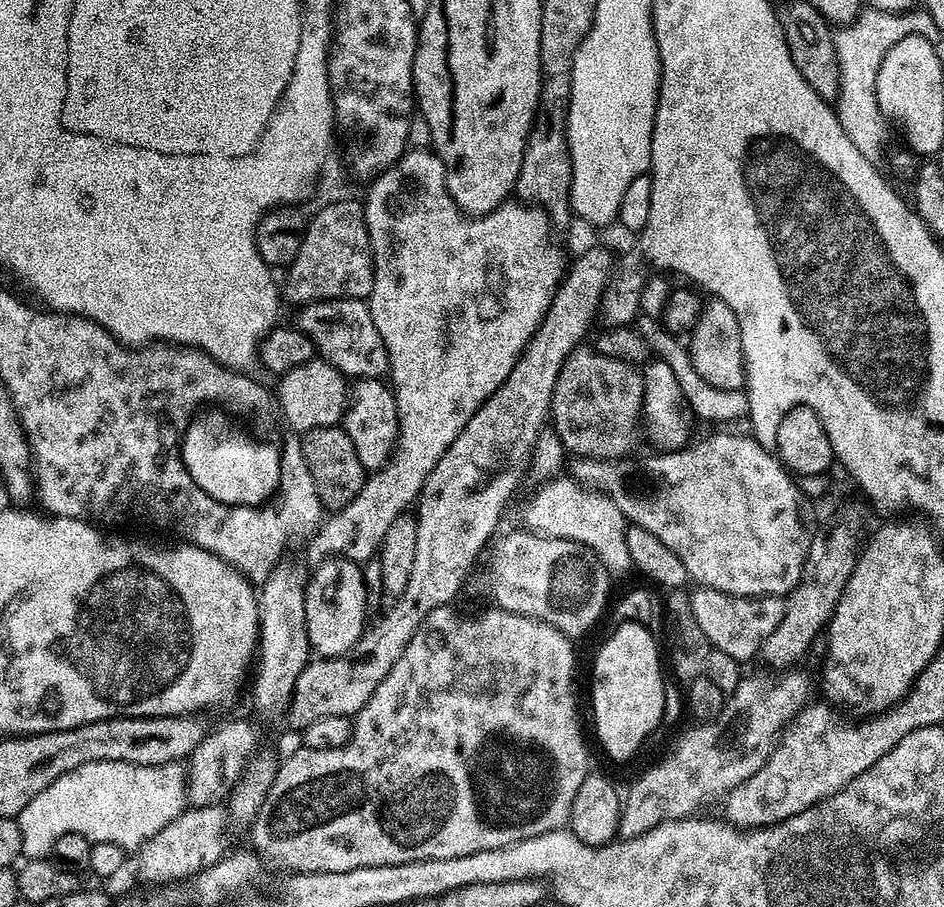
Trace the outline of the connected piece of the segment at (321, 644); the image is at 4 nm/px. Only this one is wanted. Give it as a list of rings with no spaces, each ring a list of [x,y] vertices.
[[[330,556],[313,568],[316,569],[312,577],[307,577],[304,585],[306,630],[311,651],[320,658],[349,655],[370,620],[364,569],[357,561],[347,560],[344,556]]]

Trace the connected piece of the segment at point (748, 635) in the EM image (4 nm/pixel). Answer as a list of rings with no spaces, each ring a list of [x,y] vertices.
[[[697,587],[691,593],[693,617],[709,639],[711,647],[739,662],[753,656],[759,657],[760,647],[774,634],[778,622],[782,622],[784,600],[779,596],[731,596],[713,588]]]

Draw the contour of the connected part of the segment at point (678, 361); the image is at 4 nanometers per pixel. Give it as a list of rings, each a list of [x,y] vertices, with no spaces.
[[[641,315],[635,321],[634,327],[648,341],[649,349],[662,361],[670,370],[674,370],[674,378],[678,378],[678,386],[682,386],[684,403],[688,405],[691,415],[700,420],[709,420],[713,426],[728,423],[731,420],[742,419],[748,415],[748,393],[744,390],[718,390],[718,386],[710,386],[698,370],[694,370],[694,362],[690,358],[687,347],[683,343],[679,344],[677,337],[673,333],[662,330],[659,319]]]

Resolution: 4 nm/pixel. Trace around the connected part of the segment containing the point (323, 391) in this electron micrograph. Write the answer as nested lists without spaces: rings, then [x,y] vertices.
[[[313,358],[310,362],[285,372],[277,384],[280,385],[276,392],[274,388],[274,396],[278,401],[278,412],[284,415],[283,423],[293,432],[303,434],[312,428],[331,428],[343,421],[350,399],[350,384],[337,368],[325,360]]]

